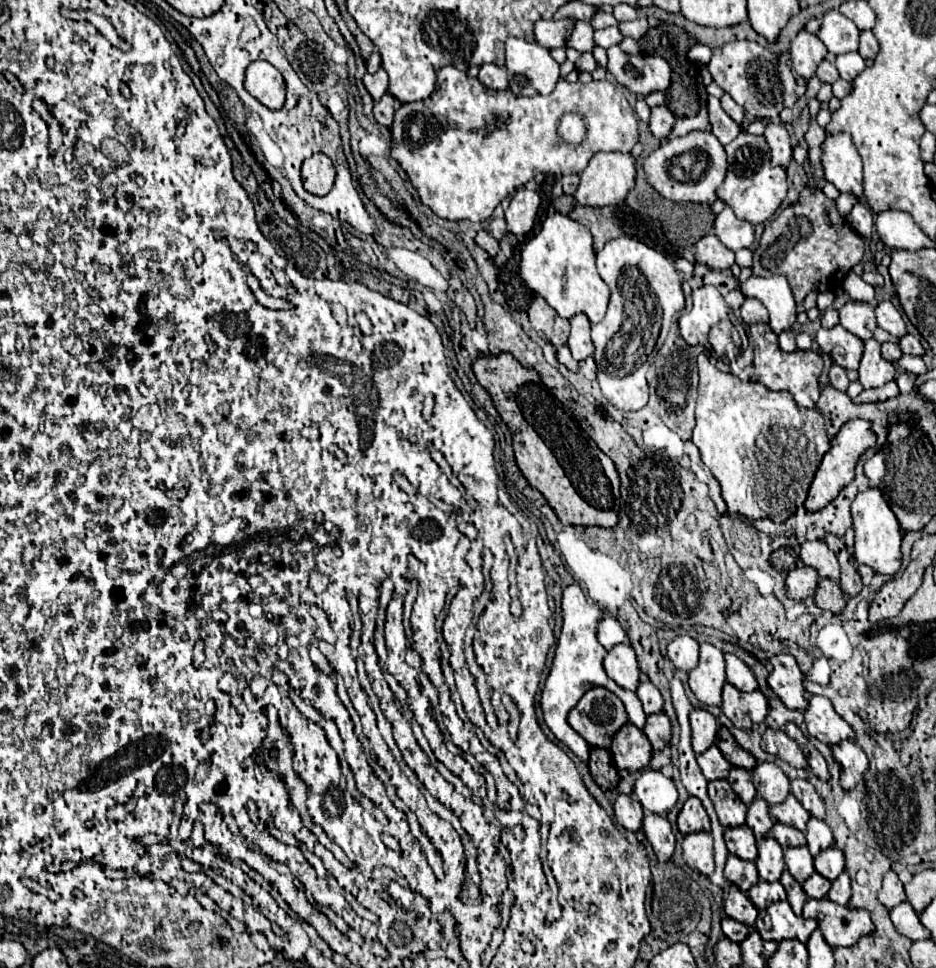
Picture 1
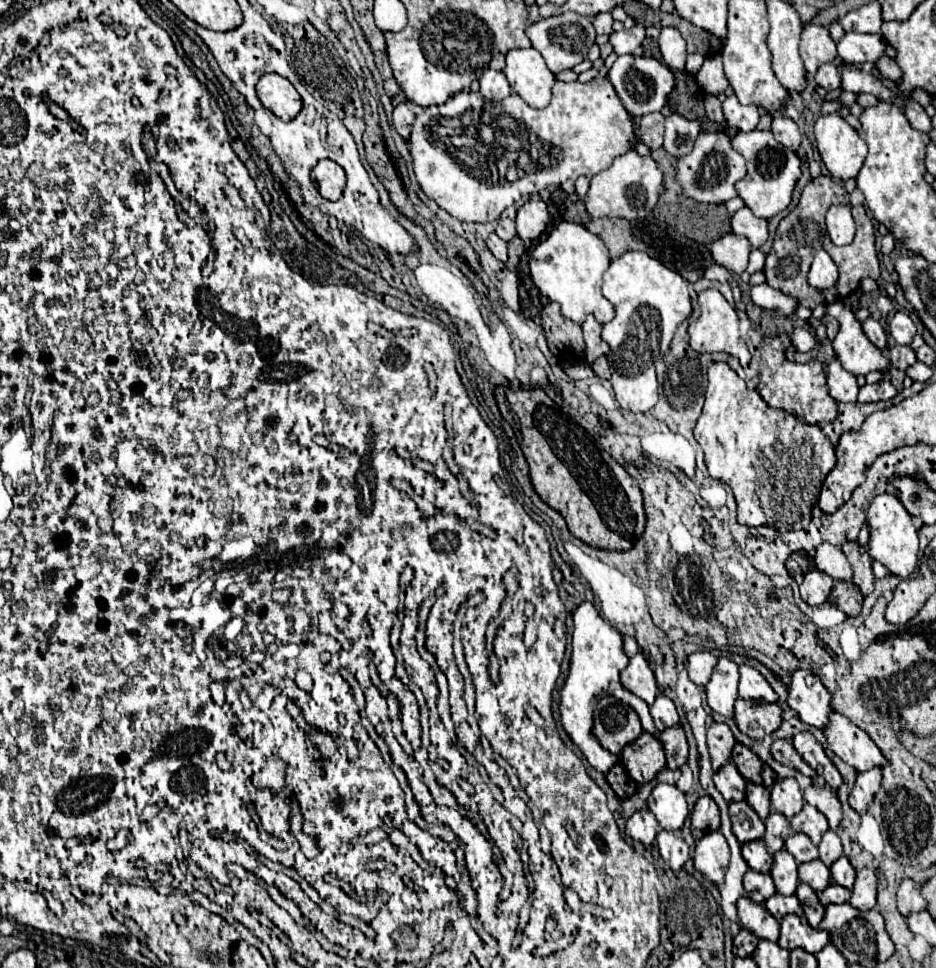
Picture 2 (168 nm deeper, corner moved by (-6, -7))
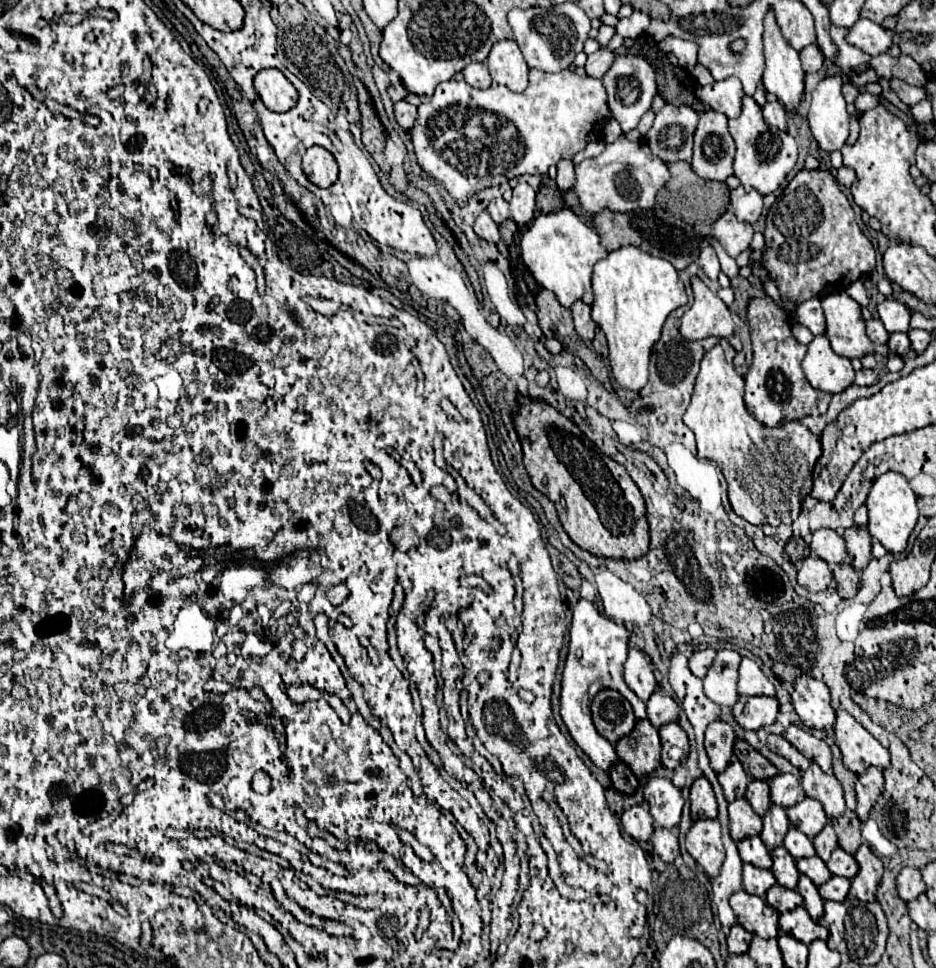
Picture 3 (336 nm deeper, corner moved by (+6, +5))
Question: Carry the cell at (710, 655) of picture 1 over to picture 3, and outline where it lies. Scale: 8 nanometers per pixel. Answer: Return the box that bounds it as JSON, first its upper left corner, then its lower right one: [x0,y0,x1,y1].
[703,650,741,708]

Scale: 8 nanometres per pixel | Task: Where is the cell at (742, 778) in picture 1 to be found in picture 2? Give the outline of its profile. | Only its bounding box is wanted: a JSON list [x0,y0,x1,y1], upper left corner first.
[745,782,769,820]

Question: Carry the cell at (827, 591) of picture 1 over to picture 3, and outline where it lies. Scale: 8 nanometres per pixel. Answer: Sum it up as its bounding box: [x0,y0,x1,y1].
[833,562,859,598]

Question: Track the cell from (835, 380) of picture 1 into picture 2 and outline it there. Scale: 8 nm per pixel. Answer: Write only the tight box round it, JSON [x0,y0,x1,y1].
[827,358,859,402]

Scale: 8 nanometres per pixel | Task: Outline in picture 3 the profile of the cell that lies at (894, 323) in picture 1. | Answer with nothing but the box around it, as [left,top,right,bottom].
[879,298,911,332]

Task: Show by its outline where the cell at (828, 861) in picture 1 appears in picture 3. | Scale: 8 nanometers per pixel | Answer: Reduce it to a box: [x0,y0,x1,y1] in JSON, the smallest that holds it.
[827,848,859,878]

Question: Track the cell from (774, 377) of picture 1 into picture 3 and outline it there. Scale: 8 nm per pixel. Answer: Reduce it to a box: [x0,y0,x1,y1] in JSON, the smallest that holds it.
[745,296,831,428]

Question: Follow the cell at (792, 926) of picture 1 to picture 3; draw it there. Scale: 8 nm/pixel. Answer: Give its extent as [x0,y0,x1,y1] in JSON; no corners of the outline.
[779,906,829,944]

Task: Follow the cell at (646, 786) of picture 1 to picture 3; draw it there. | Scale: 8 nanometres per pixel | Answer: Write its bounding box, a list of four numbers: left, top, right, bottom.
[645,778,683,828]

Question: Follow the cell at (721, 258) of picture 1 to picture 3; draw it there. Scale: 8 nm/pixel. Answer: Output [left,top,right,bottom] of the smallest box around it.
[711,212,753,256]

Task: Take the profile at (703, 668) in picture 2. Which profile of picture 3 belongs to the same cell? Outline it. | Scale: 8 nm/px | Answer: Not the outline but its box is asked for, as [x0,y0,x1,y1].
[689,648,715,678]

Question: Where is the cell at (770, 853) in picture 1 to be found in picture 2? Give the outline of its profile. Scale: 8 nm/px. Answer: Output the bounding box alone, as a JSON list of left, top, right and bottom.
[771,848,797,894]

